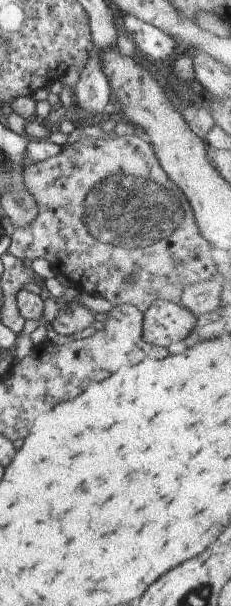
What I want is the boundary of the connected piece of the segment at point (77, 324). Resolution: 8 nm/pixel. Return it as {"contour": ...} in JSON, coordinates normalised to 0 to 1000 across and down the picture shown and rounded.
{"contour":[[[264,490],[251,492],[260,508],[242,525],[225,528],[216,538],[225,545],[260,551],[260,554],[294,554],[307,558],[312,551],[346,548],[359,541],[394,538],[407,517],[372,508],[355,508],[338,502],[333,493],[312,495],[303,502],[281,502]]]}

